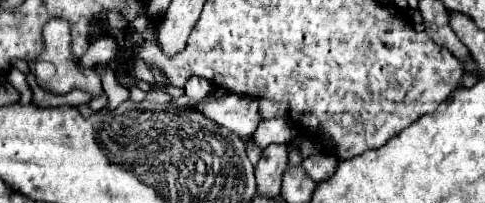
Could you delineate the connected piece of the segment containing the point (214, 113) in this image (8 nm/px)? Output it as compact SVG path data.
M231 93L221 97L209 97L209 101L197 103L195 111L199 111L201 115L205 115L221 127L235 131L243 139L249 137L261 121L257 99L247 99L243 95Z

